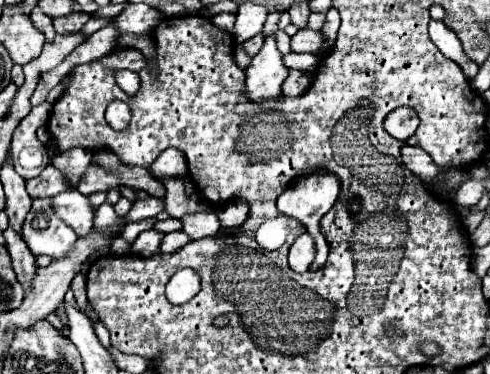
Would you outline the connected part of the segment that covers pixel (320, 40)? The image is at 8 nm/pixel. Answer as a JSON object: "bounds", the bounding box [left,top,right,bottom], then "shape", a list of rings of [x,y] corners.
{"bounds":[291,27,325,55],"shape":[[[309,27],[301,29],[295,37],[291,37],[291,49],[295,53],[313,53],[319,55],[325,45],[325,35],[323,31],[313,31]]]}

